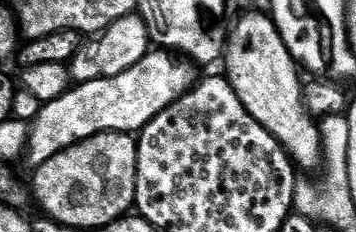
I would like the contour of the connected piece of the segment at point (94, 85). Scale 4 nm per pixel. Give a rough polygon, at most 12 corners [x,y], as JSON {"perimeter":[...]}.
{"perimeter":[[151,51],[75,84],[30,125],[34,167],[92,135],[137,134],[196,84]]}

